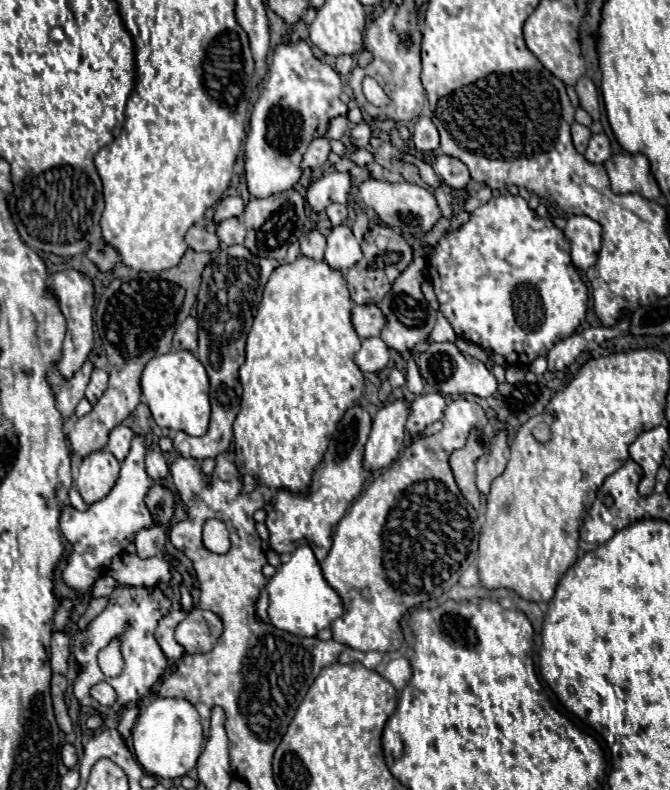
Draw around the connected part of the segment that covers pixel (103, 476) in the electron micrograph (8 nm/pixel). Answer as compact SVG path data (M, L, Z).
M96 451L84 457L76 479L82 499L88 505L104 499L110 493L112 485L118 481L118 475L120 475L120 463L110 451Z

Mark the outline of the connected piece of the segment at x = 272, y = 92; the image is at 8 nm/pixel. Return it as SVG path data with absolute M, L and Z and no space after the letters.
M296 41L292 45L278 45L268 69L268 77L264 81L264 87L260 91L258 101L254 103L252 115L250 115L250 131L246 137L246 185L252 197L270 197L272 193L282 193L284 189L292 189L300 177L302 177L302 157L308 149L308 145L324 137L330 125L330 119L342 115L346 117L348 105L340 101L342 83L340 75L330 67L320 63L310 45L306 41Z

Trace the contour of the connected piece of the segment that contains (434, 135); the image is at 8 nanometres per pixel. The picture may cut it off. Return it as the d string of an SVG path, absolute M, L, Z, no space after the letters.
M420 117L412 131L412 143L422 153L434 153L440 149L440 135L430 117Z

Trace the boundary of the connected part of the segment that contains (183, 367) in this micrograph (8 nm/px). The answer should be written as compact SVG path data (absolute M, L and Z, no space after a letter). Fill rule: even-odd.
M174 349L164 355L156 355L152 361L148 361L144 373L142 373L142 395L146 397L148 409L154 417L154 421L160 427L174 429L174 431L186 431L188 435L204 435L208 429L208 419L210 419L210 397L208 397L210 381L206 375L206 369L202 363L186 349Z

